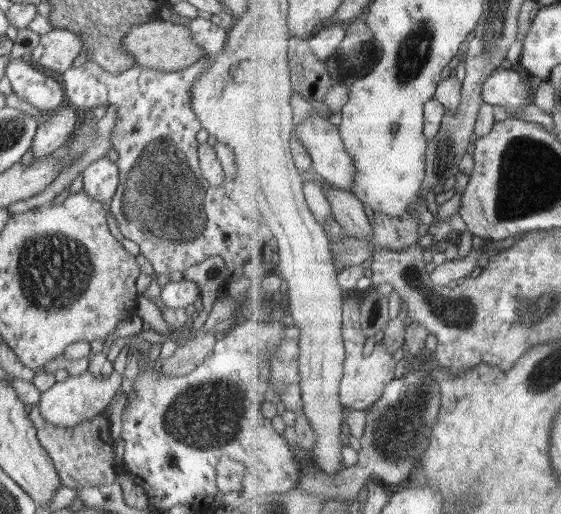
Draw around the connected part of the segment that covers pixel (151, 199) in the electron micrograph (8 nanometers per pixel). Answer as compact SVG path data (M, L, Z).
M200 17L191 18L187 27L189 33L192 34L192 38L195 39L196 46L200 46L200 48L204 51L203 59L192 63L190 66L184 67L182 70L172 71L169 75L144 73L143 69L138 65L134 65L128 70L123 70L122 72L113 74L108 72L105 67L100 66L97 62L90 60L82 64L80 67L70 67L66 70L66 72L62 73L64 90L66 90L71 106L74 106L81 112L84 112L89 108L95 108L106 104L114 104L114 106L118 108L118 117L115 127L111 133L110 140L112 148L114 148L119 154L117 162L119 168L119 186L116 190L116 194L114 194L114 197L112 198L110 212L116 218L116 222L118 223L121 233L125 236L125 238L132 240L132 242L135 242L140 247L140 253L144 255L144 258L148 259L158 275L176 272L177 270L184 271L192 265L197 265L206 261L208 256L212 256L212 254L214 254L214 252L206 246L206 242L204 242L204 234L202 234L202 232L206 230L206 222L224 222L224 181L222 181L220 187L214 187L214 190L212 190L212 186L210 186L210 190L206 190L206 192L204 192L204 186L200 186L200 184L198 184L198 180L194 180L194 178L198 178L198 174L200 174L200 178L202 178L202 180L205 179L204 176L202 176L199 165L198 149L200 144L196 141L196 134L198 134L198 131L201 129L201 122L192 108L191 86L195 83L195 80L197 80L197 78L201 76L201 74L203 74L203 72L205 72L205 70L215 61L217 54L220 54L220 51L224 50L228 32L225 28L221 28L220 24L214 24L213 21L207 19L202 20Z

